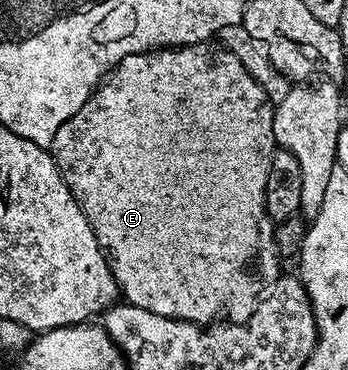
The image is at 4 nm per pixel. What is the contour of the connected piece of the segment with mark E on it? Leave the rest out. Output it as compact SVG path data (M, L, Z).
M209 44L175 46L127 56L105 75L87 104L83 104L83 108L79 108L79 112L75 112L75 116L71 116L71 120L67 120L59 132L55 132L51 147L53 162L61 178L70 192L77 195L77 202L108 257L120 297L130 306L147 308L147 312L198 324L213 324L218 320L226 323L247 321L283 274L283 259L277 253L273 235L275 223L265 211L267 172L275 157L273 106L265 89L250 76L247 68L243 68L230 50L212 50L211 47Z

